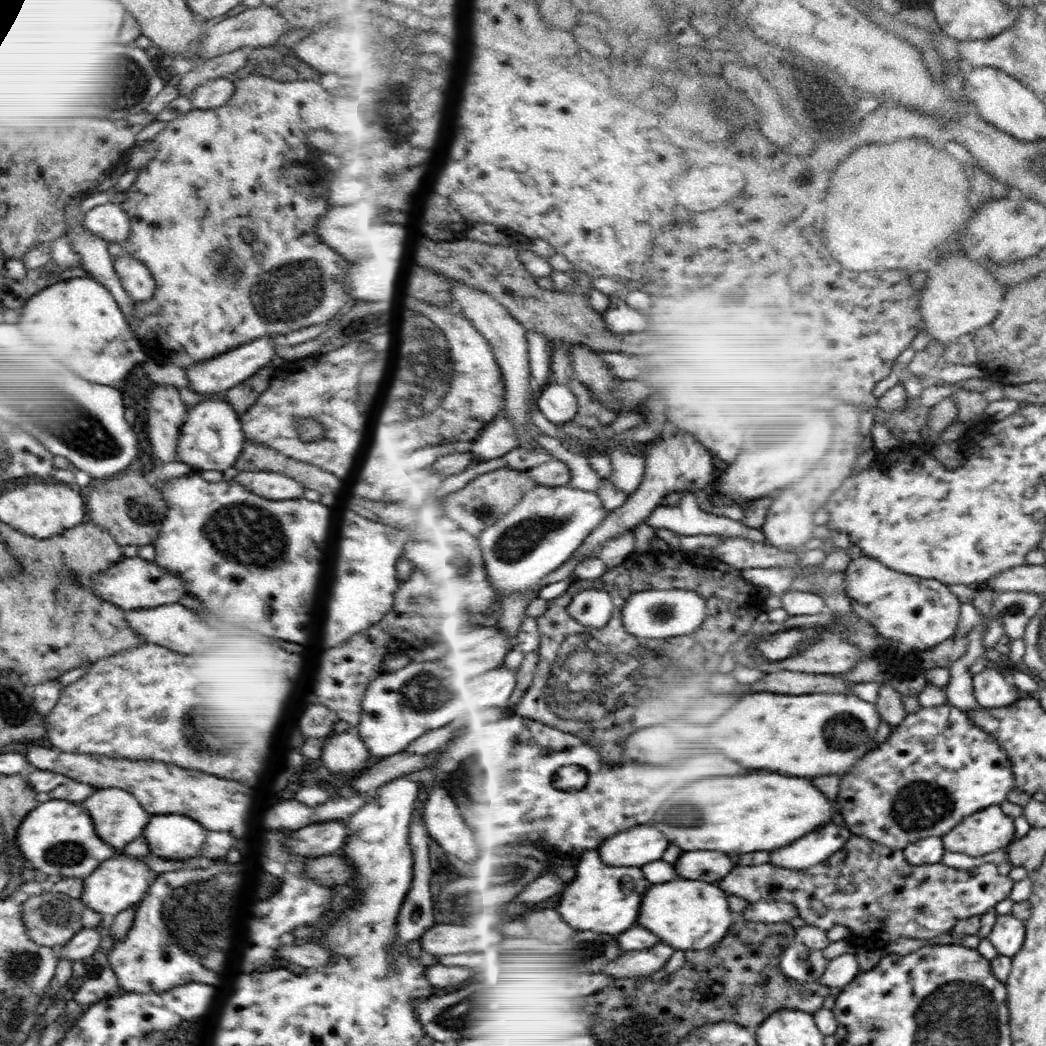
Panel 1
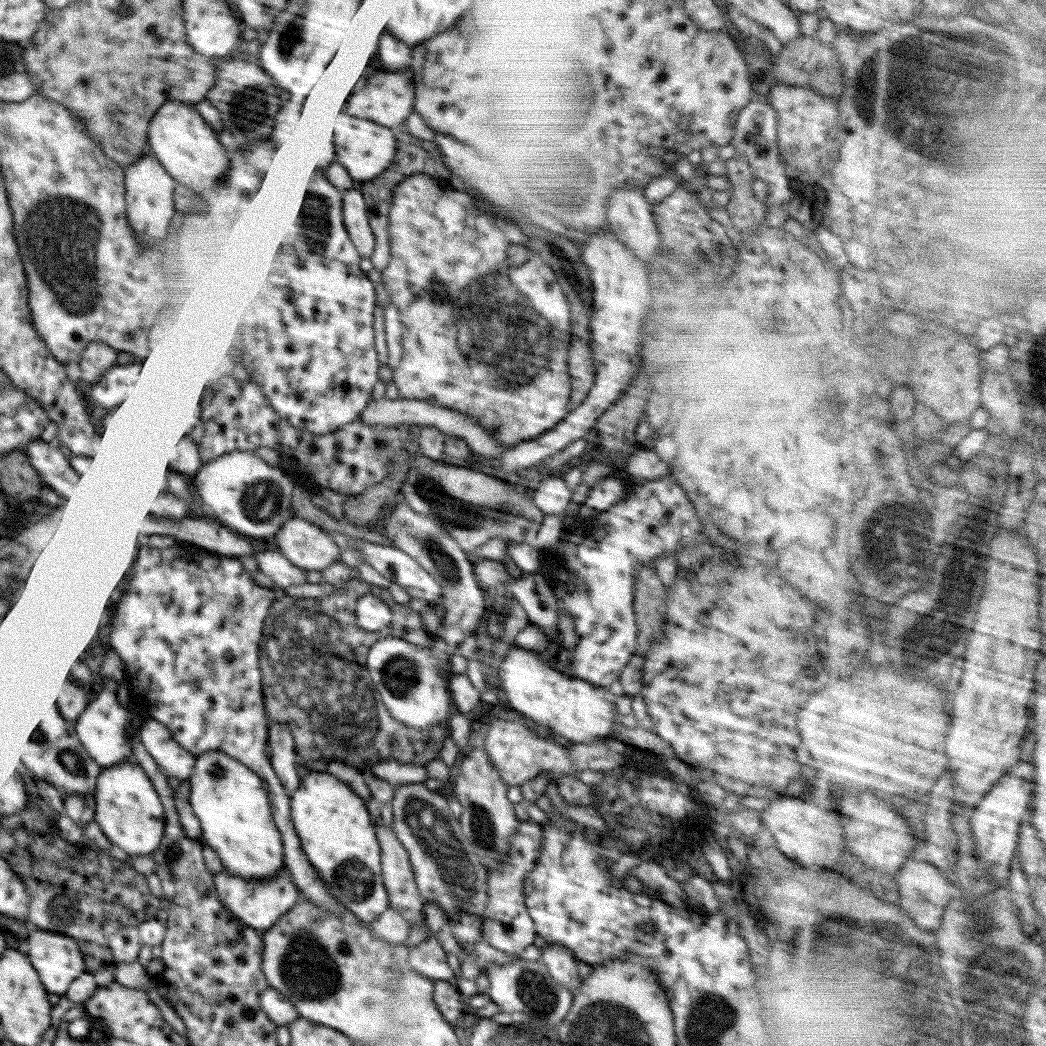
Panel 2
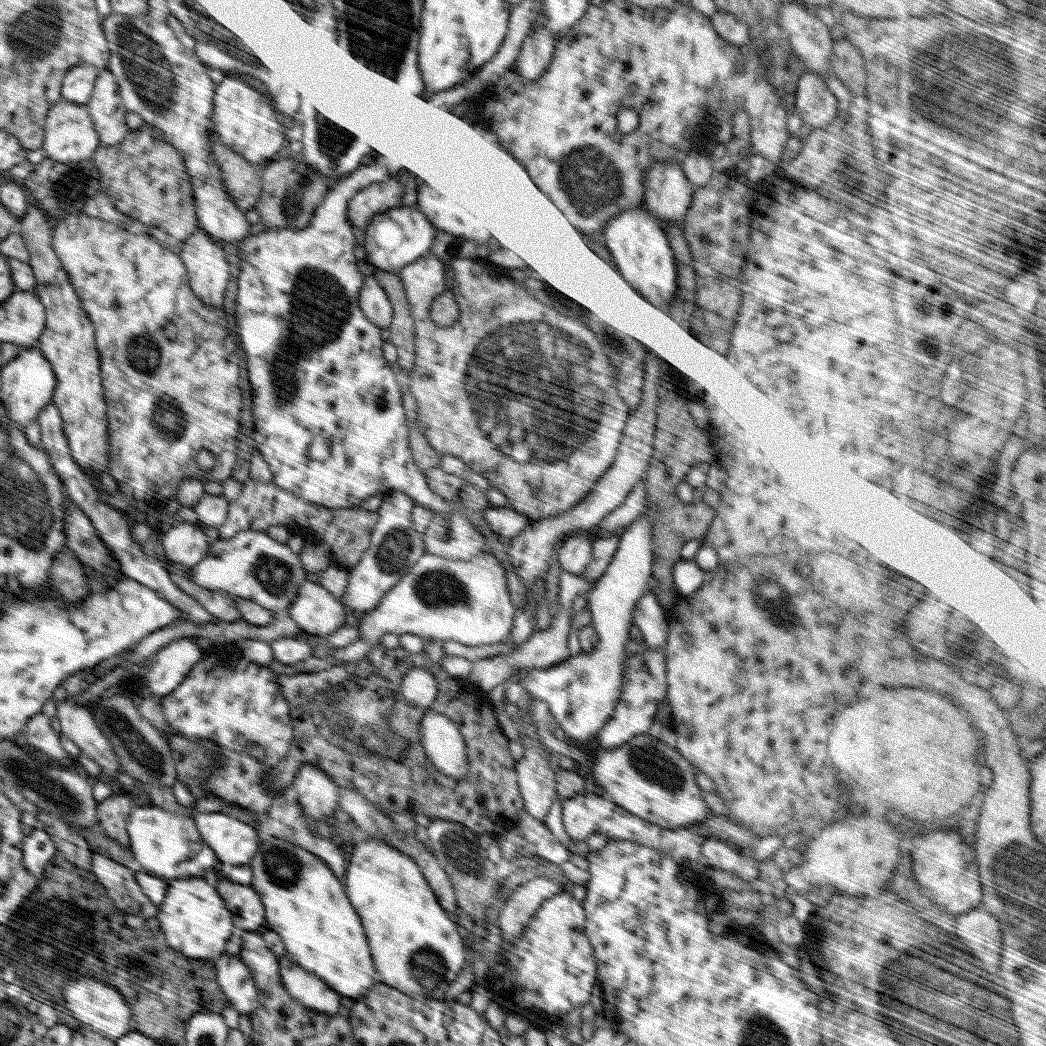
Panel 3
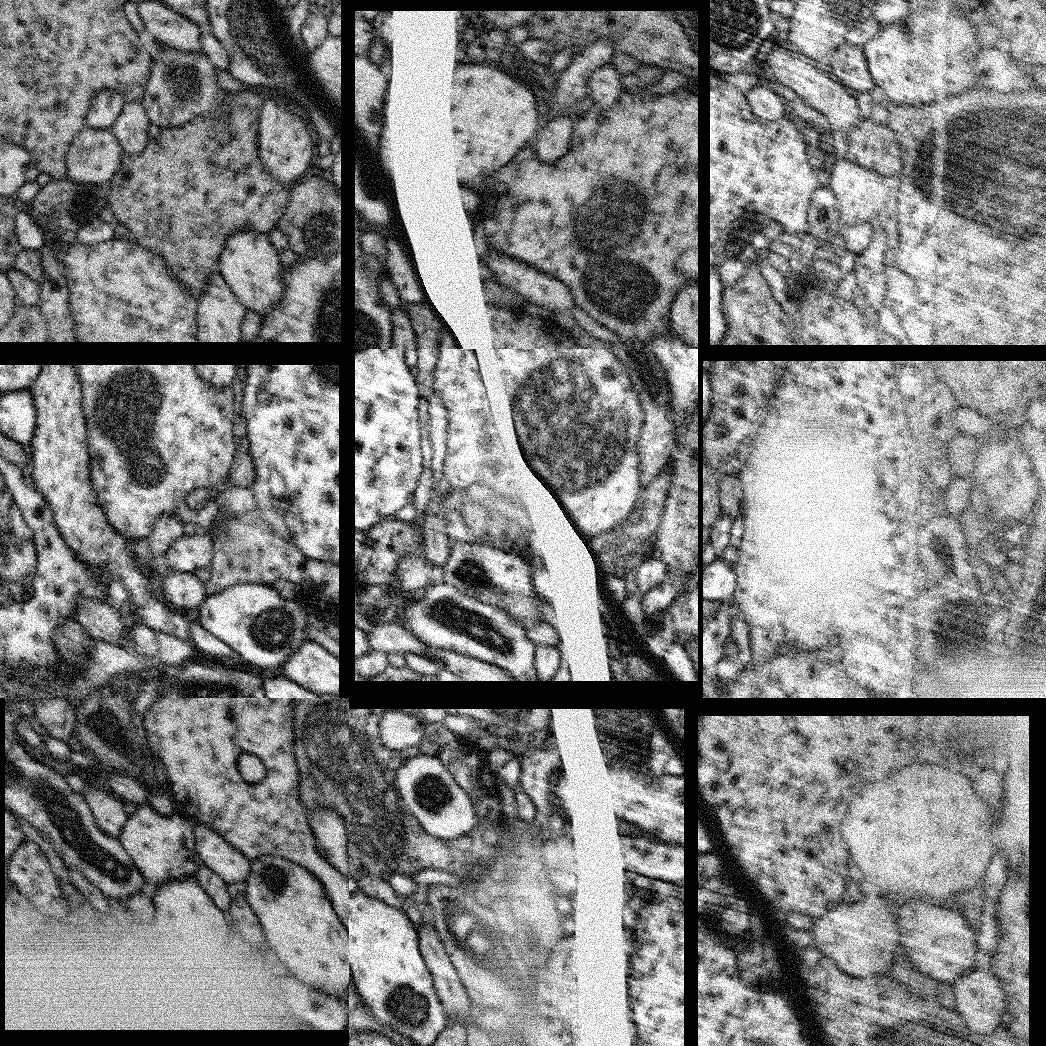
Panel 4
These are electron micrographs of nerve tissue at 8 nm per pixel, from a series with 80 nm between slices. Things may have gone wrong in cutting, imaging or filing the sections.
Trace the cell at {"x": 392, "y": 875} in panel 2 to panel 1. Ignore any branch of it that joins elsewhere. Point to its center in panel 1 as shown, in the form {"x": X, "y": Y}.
{"x": 784, "y": 682}

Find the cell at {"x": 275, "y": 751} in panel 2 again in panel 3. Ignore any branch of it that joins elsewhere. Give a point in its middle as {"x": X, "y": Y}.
{"x": 318, "y": 797}

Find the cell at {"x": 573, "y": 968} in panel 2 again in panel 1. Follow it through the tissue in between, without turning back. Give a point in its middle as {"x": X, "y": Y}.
{"x": 1038, "y": 579}

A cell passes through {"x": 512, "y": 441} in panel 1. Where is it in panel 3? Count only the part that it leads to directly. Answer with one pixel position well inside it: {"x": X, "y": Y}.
{"x": 509, "y": 524}

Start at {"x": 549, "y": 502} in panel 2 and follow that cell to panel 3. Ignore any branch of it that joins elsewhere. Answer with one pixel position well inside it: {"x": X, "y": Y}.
{"x": 576, "y": 552}

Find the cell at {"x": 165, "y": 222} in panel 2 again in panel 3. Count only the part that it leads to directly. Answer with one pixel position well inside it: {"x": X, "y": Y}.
{"x": 209, "y": 273}

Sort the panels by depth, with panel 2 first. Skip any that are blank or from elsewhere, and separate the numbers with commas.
2, 4, 1, 3

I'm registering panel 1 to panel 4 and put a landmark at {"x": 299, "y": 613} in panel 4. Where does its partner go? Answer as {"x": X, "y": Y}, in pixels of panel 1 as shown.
{"x": 428, "y": 659}

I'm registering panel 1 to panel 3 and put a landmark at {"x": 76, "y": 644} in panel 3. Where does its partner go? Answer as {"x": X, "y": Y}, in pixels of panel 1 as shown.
{"x": 379, "y": 898}

